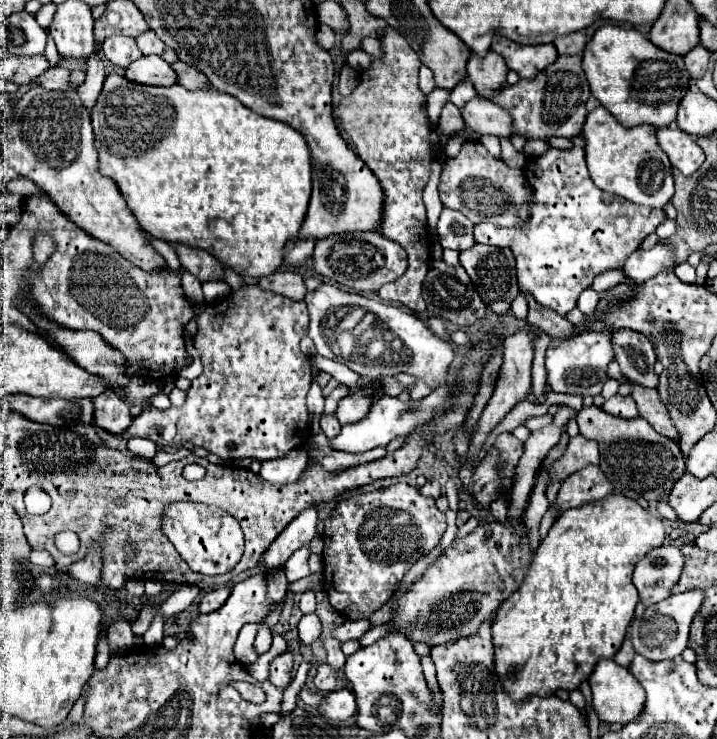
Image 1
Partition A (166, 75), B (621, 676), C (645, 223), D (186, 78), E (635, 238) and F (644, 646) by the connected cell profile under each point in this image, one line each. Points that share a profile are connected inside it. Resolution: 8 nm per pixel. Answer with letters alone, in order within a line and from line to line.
A
B
C E
D
F

